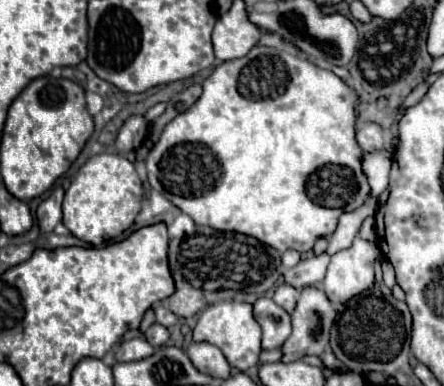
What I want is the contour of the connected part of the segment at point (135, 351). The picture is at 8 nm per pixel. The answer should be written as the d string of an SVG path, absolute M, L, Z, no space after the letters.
M136 337L130 341L120 341L114 351L114 359L116 361L138 361L138 359L150 357L152 353L154 353L154 347L144 337Z

